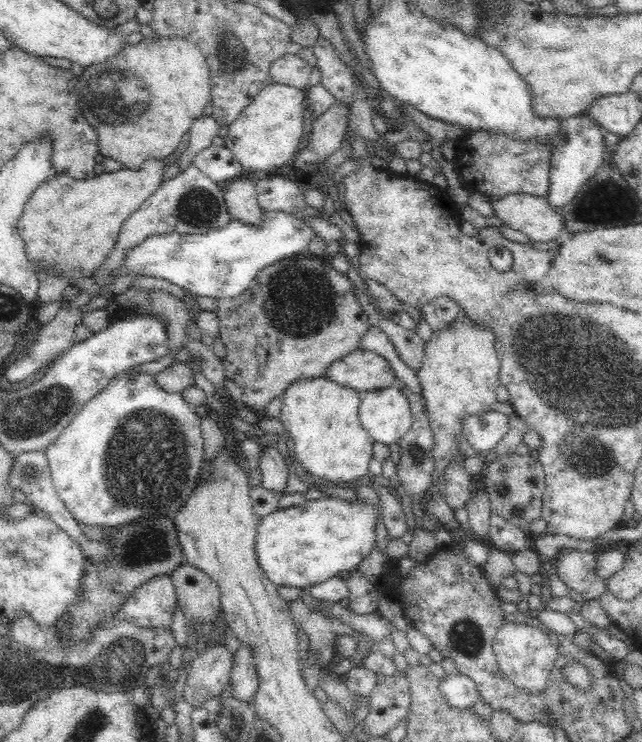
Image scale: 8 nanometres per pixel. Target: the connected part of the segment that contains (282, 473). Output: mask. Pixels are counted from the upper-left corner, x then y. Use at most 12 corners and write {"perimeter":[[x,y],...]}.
{"perimeter":[[270,440],[259,460],[264,489],[286,493],[287,463]]}

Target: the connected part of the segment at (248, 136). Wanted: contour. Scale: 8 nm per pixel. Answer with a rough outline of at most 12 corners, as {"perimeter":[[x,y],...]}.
{"perimeter":[[268,82],[229,123],[244,175],[303,144],[305,90]]}

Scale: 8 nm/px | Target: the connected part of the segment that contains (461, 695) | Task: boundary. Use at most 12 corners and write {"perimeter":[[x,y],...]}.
{"perimeter":[[446,674],[439,691],[448,706],[471,709],[476,683],[463,674]]}

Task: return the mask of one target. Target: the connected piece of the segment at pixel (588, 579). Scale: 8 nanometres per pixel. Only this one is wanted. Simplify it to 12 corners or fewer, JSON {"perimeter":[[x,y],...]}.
{"perimeter":[[560,548],[557,575],[586,601],[607,591],[597,553]]}

